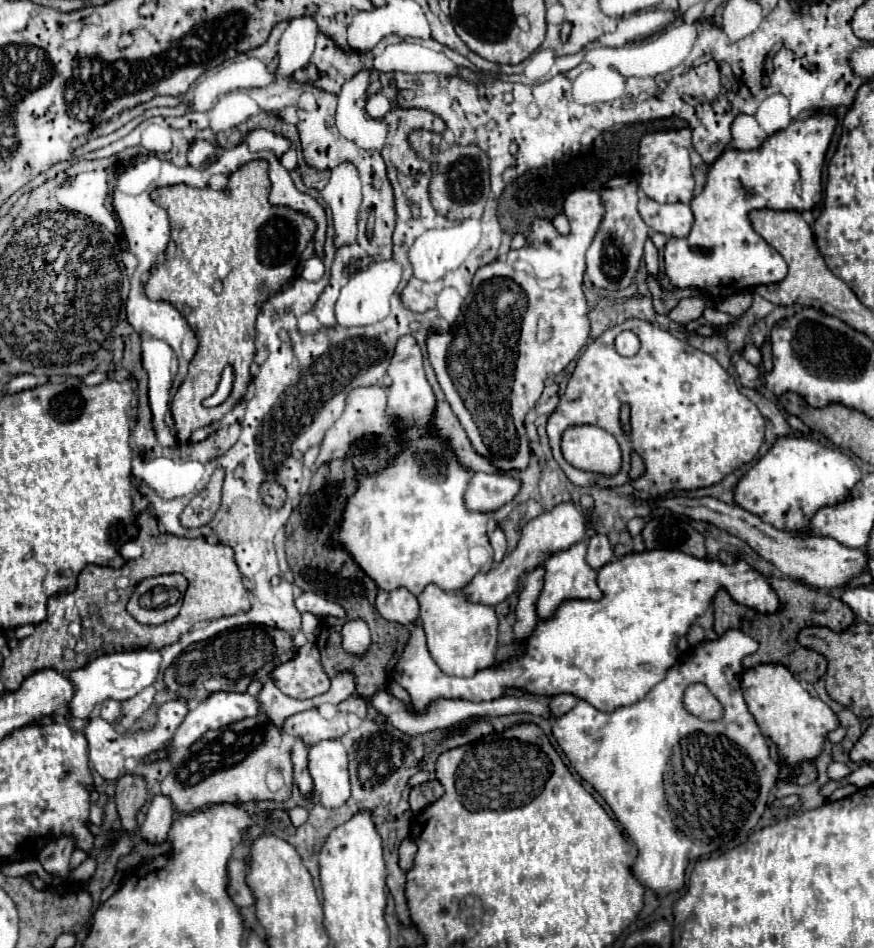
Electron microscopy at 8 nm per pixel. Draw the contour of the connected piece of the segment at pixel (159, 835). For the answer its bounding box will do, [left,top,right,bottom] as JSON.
[141,794,175,844]

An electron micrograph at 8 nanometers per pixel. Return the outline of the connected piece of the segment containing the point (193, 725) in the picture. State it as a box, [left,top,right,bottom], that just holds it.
[171,692,261,750]

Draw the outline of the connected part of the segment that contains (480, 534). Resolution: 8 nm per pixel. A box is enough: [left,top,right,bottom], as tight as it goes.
[333,336,491,596]

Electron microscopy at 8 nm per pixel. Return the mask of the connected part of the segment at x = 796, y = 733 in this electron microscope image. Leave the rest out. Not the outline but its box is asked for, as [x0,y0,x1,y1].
[741,664,839,778]

